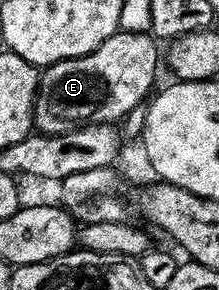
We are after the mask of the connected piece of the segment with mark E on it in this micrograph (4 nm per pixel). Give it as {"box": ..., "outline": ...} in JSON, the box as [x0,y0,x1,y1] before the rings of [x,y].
{"box":[33,29,159,135],"outline":[[[119,29],[91,53],[74,59],[64,59],[44,68],[37,81],[37,96],[33,102],[34,128],[43,135],[58,135],[73,131],[78,125],[116,124],[123,120],[131,113],[131,109],[146,102],[147,96],[154,90],[153,78],[157,75],[157,46],[159,46],[158,40],[152,34],[131,33]]]}

